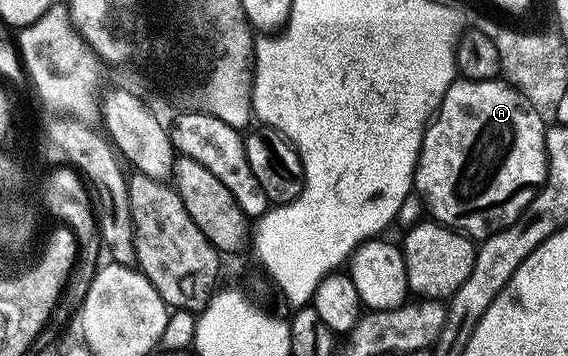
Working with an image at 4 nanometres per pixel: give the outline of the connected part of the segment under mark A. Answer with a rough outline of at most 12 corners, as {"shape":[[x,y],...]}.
{"shape":[[505,80],[453,81],[414,189],[473,239],[548,178],[546,122]]}

